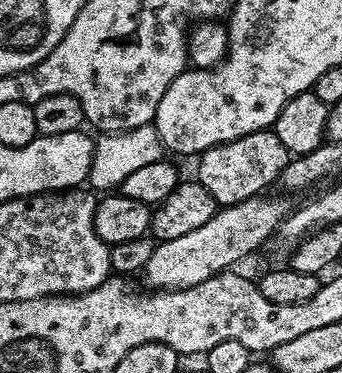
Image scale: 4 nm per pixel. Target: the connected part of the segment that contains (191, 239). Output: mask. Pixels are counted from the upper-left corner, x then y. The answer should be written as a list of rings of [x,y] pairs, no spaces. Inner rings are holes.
[[[266,193],[253,195],[231,207],[222,207],[206,224],[200,225],[200,229],[192,229],[192,233],[184,233],[184,237],[161,240],[144,272],[144,278],[151,283],[149,286],[163,291],[179,291],[200,285],[200,281],[208,281],[208,277],[238,265],[234,263],[248,258],[261,243],[273,240],[278,226],[286,219],[288,206],[284,200],[269,199],[268,196]]]

